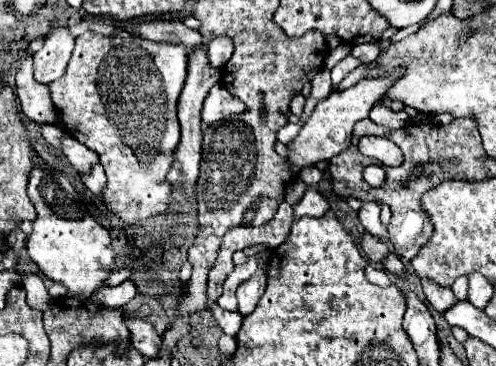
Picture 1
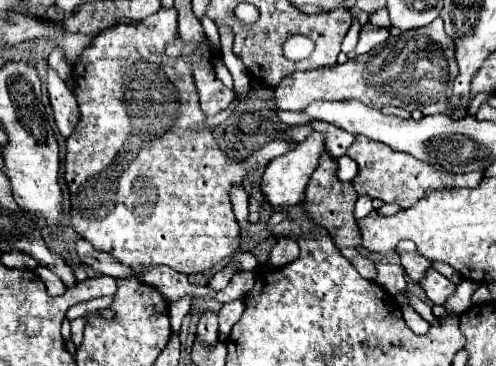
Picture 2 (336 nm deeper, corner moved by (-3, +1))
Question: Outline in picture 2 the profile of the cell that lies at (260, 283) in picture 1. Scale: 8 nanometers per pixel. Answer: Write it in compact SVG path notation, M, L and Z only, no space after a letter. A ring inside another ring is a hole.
M243 300L227 302L227 304L221 306L221 310L219 310L219 336L221 336L221 338L227 338L227 336L229 336L233 324L241 318L243 310L245 310Z

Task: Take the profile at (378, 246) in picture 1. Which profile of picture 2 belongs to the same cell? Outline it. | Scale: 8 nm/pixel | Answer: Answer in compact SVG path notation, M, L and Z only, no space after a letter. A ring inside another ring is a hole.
M359 196L357 206L355 206L355 218L357 218L357 220L359 220L359 218L365 218L365 216L373 210L371 202L373 202L371 196Z

